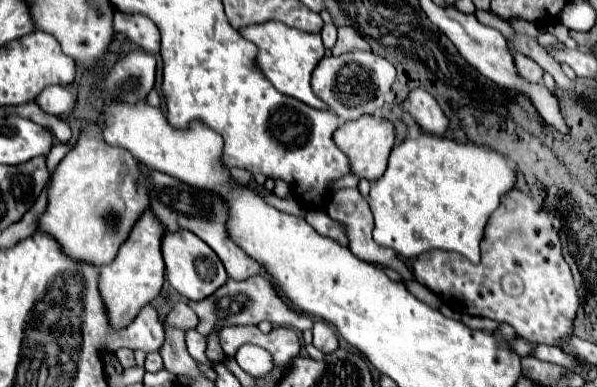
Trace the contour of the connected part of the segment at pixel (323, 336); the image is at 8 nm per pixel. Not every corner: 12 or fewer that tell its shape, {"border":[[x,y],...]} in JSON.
{"border":[[325,321],[313,325],[313,343],[323,353],[339,347],[333,327]]}

